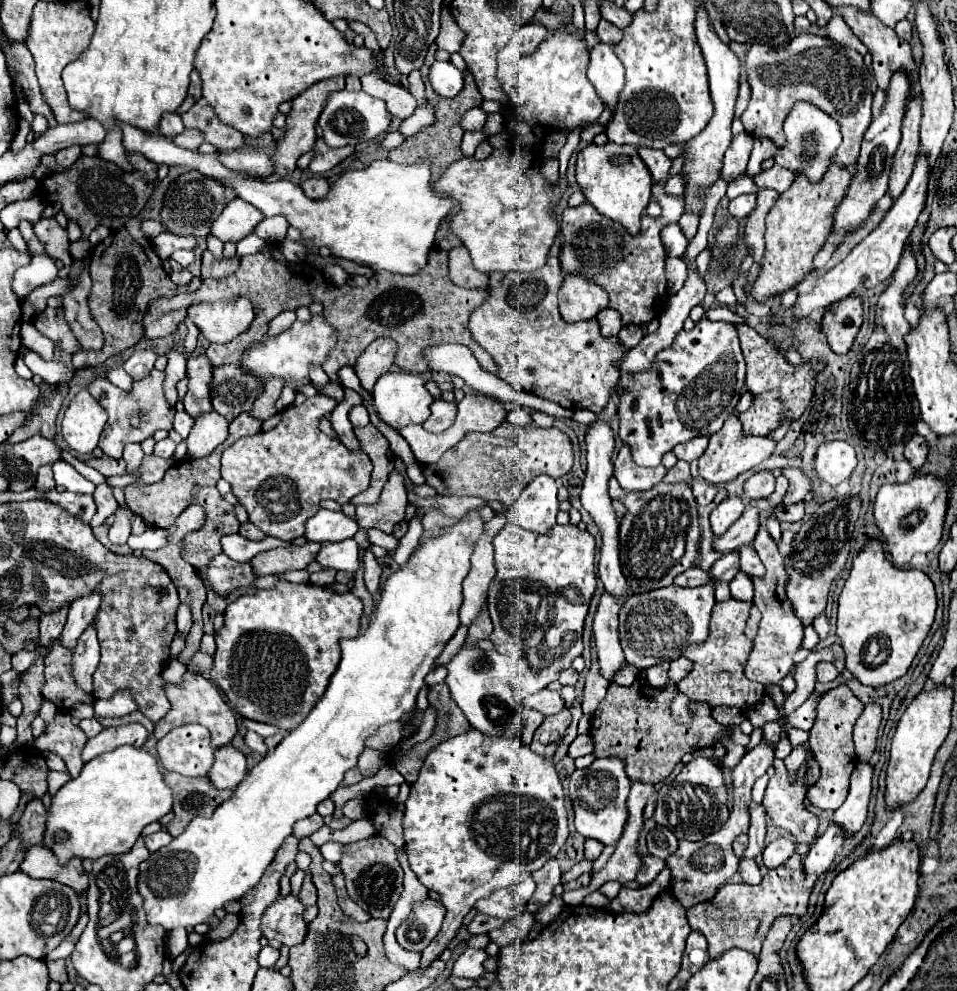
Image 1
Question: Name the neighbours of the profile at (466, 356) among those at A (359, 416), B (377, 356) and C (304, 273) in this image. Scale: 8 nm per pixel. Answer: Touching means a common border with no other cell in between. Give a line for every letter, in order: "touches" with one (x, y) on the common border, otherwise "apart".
A: apart
B: apart
C: touches (484, 369)

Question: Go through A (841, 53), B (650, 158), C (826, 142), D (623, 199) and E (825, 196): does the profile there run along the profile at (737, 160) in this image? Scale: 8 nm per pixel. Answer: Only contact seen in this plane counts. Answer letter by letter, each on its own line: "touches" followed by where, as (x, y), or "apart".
A: touches (750, 135)
B: apart
C: apart
D: apart
E: apart

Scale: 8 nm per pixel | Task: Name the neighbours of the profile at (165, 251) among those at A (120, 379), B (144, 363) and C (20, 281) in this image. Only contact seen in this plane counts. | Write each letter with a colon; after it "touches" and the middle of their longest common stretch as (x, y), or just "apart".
A: apart
B: apart
C: apart

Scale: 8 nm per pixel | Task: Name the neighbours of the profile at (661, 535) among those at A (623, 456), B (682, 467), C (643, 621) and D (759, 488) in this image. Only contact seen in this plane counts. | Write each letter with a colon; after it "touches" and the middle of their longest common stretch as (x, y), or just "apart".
A: touches (628, 491)
B: touches (681, 482)
C: touches (653, 589)
D: apart

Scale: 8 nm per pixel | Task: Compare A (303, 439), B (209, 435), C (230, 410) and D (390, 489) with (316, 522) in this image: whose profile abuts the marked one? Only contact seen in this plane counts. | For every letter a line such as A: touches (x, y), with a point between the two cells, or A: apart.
A: touches (307, 520)
B: apart
C: apart
D: touches (357, 521)

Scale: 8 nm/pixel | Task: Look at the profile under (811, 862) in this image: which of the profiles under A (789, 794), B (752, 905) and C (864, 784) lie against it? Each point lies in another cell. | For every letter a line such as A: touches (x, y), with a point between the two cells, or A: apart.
A: touches (810, 843)
B: touches (803, 866)
C: touches (841, 829)

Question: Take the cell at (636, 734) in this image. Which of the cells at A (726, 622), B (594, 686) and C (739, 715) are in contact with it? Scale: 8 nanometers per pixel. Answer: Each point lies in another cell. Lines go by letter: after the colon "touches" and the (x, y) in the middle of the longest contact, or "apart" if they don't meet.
A: touches (701, 701)
B: touches (602, 699)
C: touches (719, 722)

